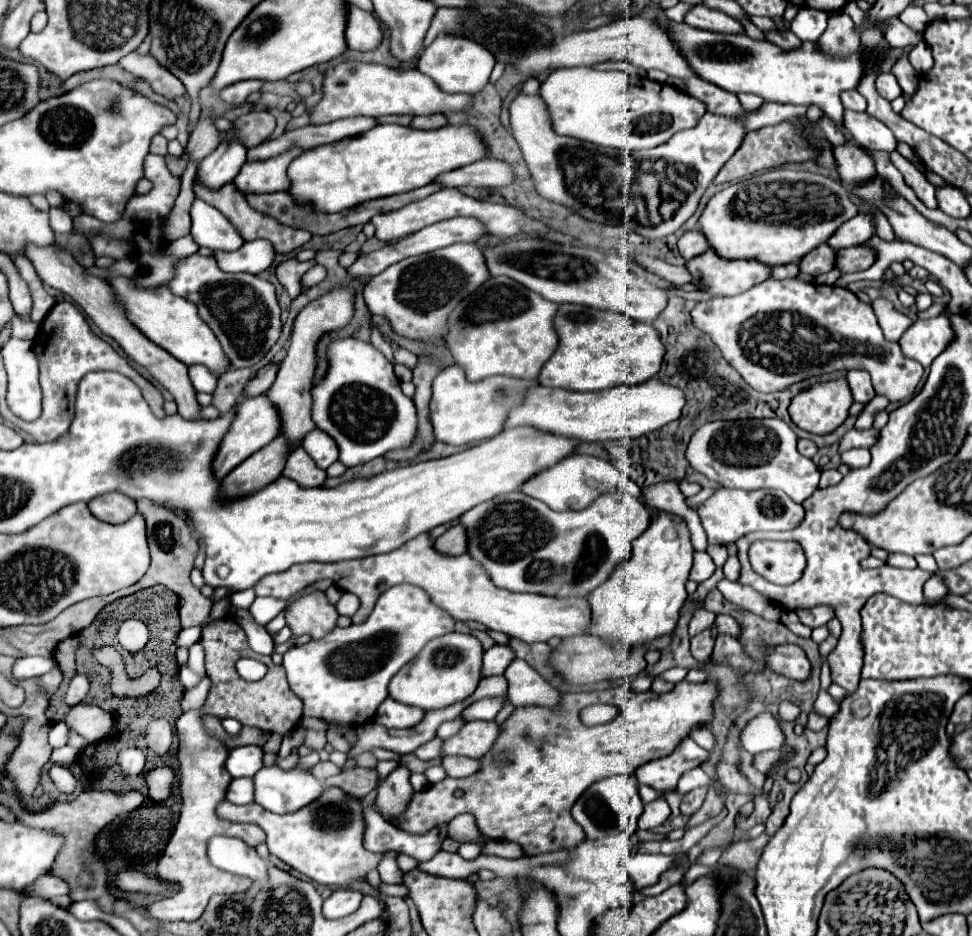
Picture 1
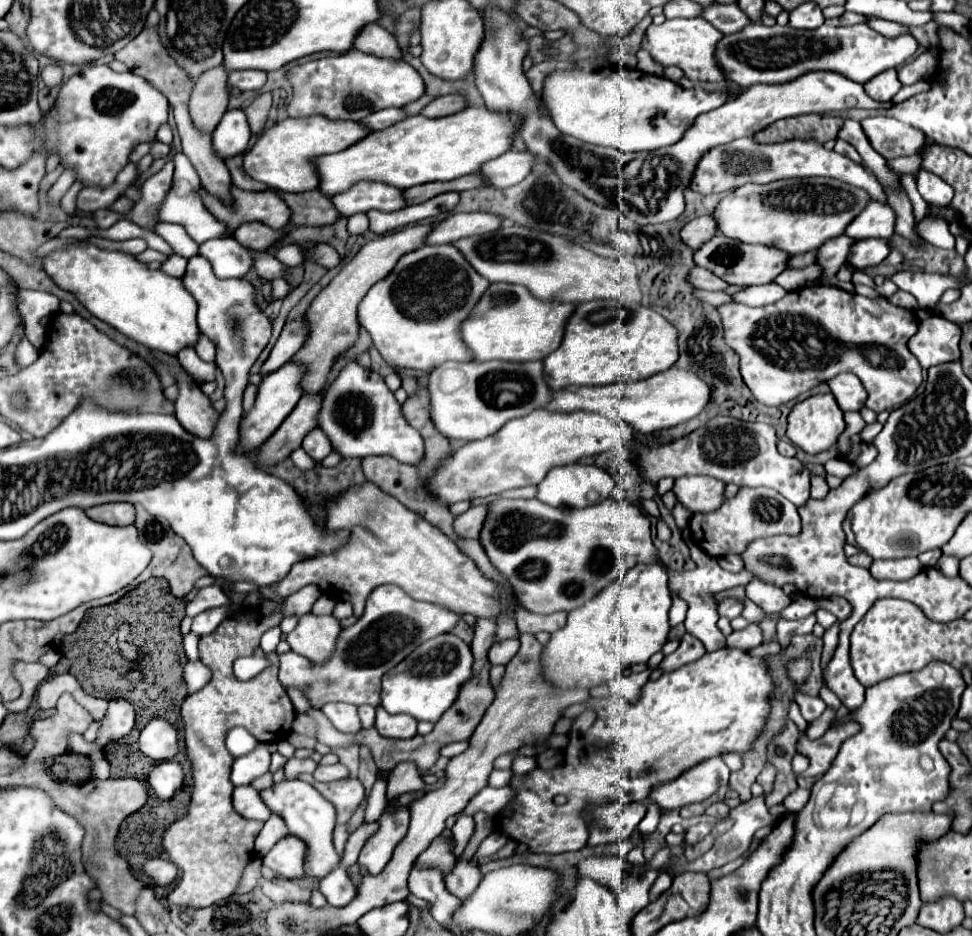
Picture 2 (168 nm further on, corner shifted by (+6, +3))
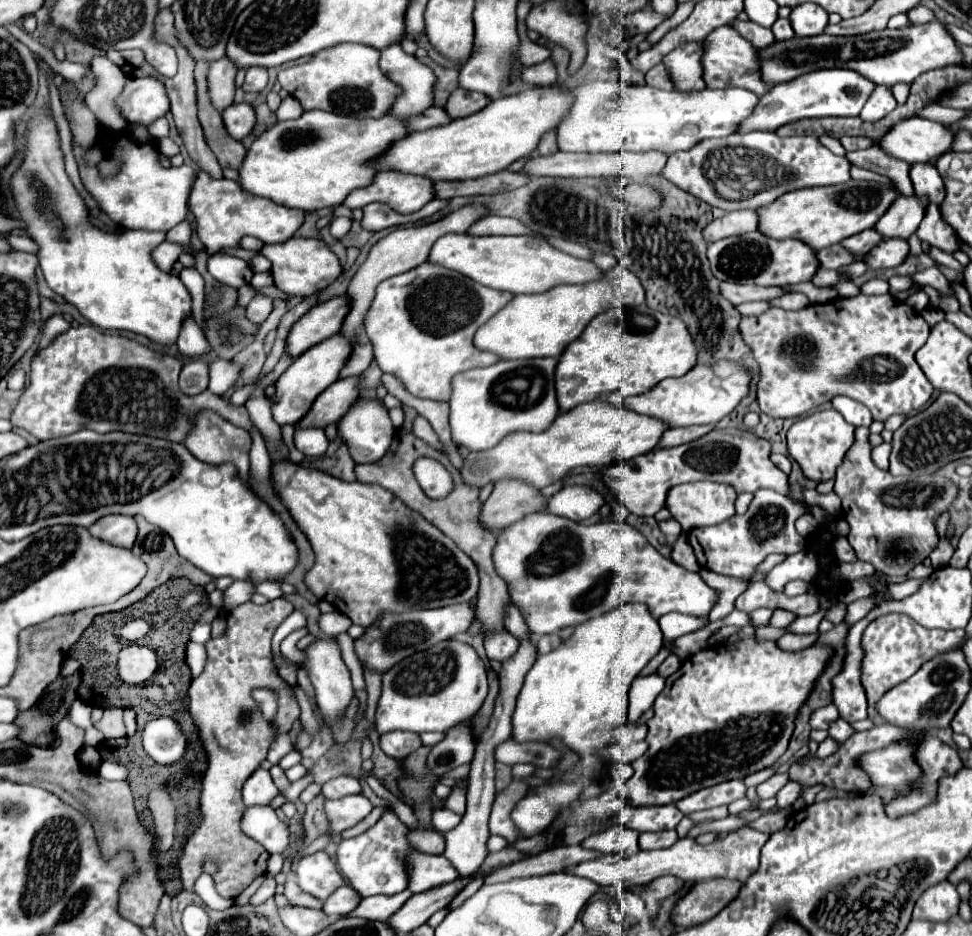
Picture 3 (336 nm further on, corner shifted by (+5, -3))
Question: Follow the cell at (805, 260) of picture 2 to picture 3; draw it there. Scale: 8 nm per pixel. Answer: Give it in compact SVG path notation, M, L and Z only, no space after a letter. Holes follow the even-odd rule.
M831 245L827 249L821 249L821 251L817 251L817 257L819 257L821 269L839 269L839 267L851 263L851 261L861 259L861 257L849 255L841 245Z

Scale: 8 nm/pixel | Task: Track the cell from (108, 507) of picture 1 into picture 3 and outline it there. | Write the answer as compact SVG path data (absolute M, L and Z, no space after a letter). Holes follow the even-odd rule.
M107 515L95 521L89 527L89 533L119 547L133 547L137 537L137 523L133 517L127 515Z

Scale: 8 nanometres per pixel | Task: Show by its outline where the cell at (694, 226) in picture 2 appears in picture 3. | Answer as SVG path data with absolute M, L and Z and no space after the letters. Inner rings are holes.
M751 209L745 211L731 211L715 221L711 221L711 225L707 225L707 229L703 229L703 239L707 243L731 237L731 235L741 235L747 231L755 231L757 229L757 215Z

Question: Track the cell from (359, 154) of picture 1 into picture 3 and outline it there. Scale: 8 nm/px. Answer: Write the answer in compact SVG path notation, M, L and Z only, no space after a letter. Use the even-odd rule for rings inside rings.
M535 87L491 101L479 113L441 127L415 131L393 141L385 153L369 161L375 171L397 171L431 181L465 181L507 169L513 161L535 151L539 139L567 115L571 93L563 87Z

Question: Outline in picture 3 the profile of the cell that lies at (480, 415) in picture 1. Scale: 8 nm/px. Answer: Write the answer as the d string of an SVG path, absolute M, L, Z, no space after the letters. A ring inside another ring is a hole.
M517 359L497 361L491 367L479 367L457 373L451 381L449 425L457 445L469 451L485 451L495 447L513 431L543 431L559 413L553 371L557 359Z

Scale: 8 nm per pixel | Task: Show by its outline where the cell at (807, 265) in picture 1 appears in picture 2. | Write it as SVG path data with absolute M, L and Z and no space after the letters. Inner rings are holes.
M838 235L838 237L834 237L834 239L828 239L828 241L818 249L818 255L822 255L822 259L820 259L818 263L826 269L826 273L824 273L824 277L822 277L820 281L836 275L836 271L846 263L852 243L854 243L852 237L848 237L848 235Z

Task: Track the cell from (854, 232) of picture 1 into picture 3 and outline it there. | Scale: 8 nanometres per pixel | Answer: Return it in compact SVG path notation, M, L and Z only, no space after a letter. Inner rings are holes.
M899 195L899 201L895 201L895 205L891 205L891 209L887 209L887 213L881 217L881 221L875 229L879 229L883 239L895 239L895 237L907 239L909 235L913 235L917 231L927 203L929 201L925 197Z

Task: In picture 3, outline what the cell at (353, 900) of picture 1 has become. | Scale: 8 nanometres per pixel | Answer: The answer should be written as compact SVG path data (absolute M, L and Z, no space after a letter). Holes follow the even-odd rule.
M343 885L335 889L335 893L327 897L327 901L323 901L323 911L327 915L345 915L345 913L351 913L359 905L359 901L361 897L355 893L355 889L351 889L349 885Z

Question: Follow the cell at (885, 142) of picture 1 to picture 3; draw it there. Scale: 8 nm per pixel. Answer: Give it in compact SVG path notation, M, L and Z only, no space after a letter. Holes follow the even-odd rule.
M911 117L893 125L877 145L895 159L907 163L925 163L931 157L947 151L953 143L953 133L941 123Z

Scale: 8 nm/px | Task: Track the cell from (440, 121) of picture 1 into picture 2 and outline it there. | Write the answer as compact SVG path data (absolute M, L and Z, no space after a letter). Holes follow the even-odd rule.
M444 95L444 97L438 97L434 99L432 103L428 103L424 109L422 109L422 115L424 117L446 117L446 115L454 115L462 109L466 109L466 97L464 95Z

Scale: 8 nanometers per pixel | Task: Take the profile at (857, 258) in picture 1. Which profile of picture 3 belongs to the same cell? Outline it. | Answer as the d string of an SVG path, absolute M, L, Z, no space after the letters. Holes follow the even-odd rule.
M883 239L871 253L863 255L863 263L869 269L883 269L883 267L897 267L905 261L909 253L909 245L905 239Z

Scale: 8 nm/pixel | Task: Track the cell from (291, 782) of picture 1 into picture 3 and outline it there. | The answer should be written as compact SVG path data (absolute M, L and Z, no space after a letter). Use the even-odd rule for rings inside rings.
M325 851L301 859L295 875L299 887L317 899L327 899L339 885L345 885L335 861Z

